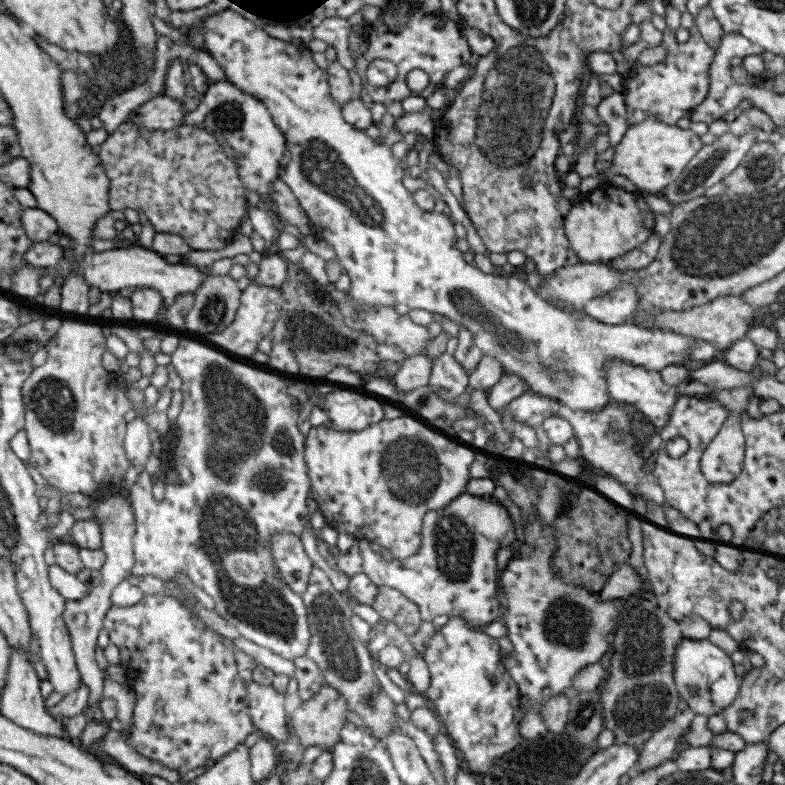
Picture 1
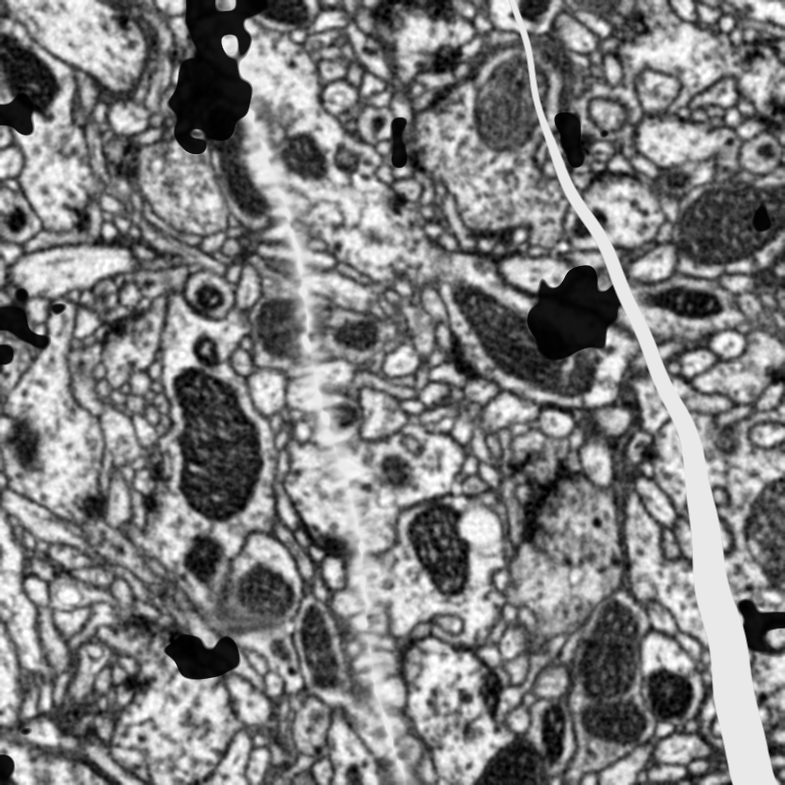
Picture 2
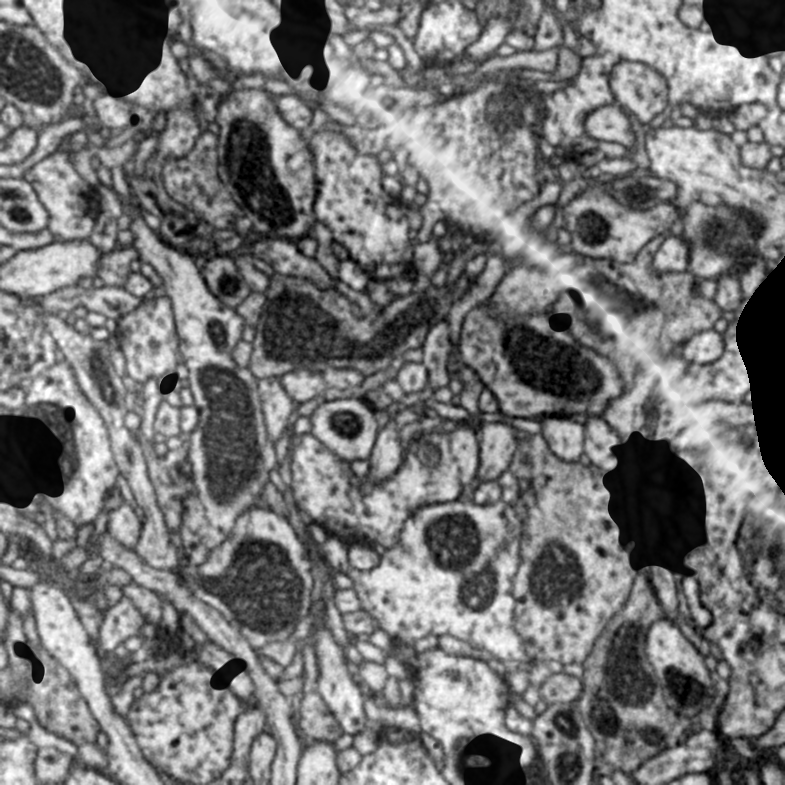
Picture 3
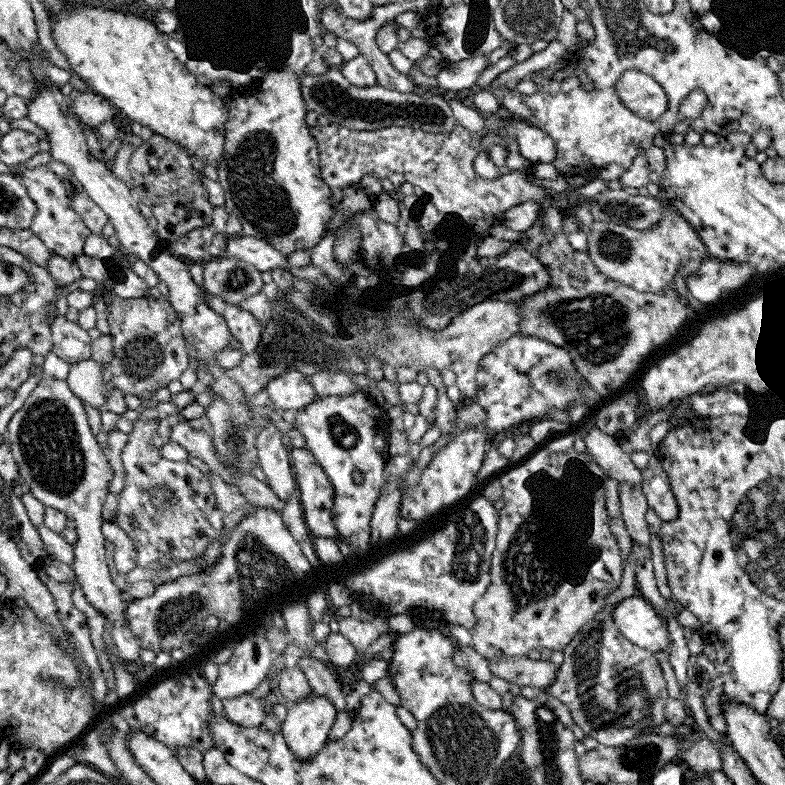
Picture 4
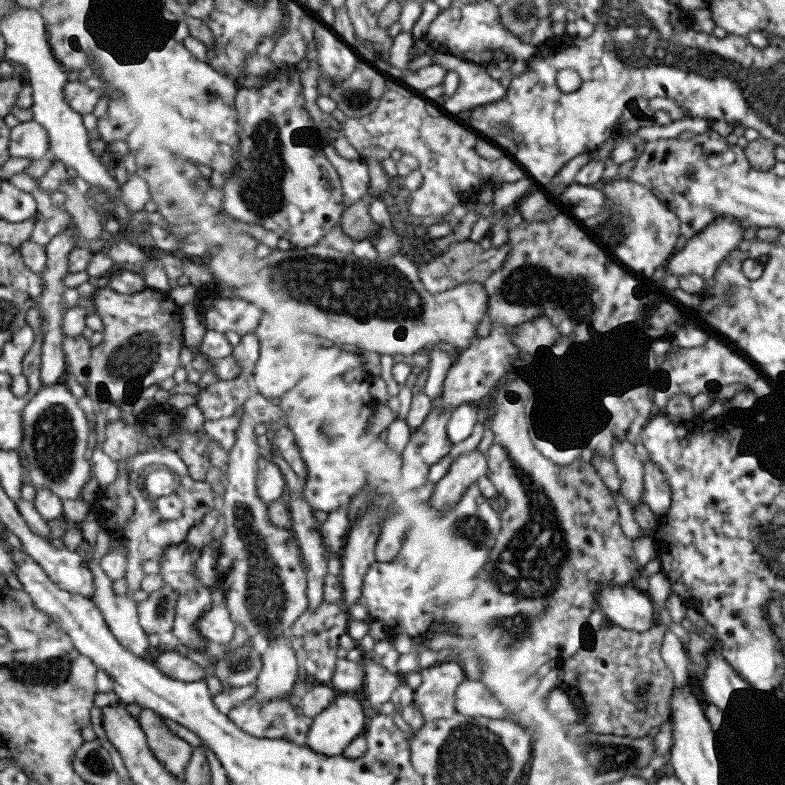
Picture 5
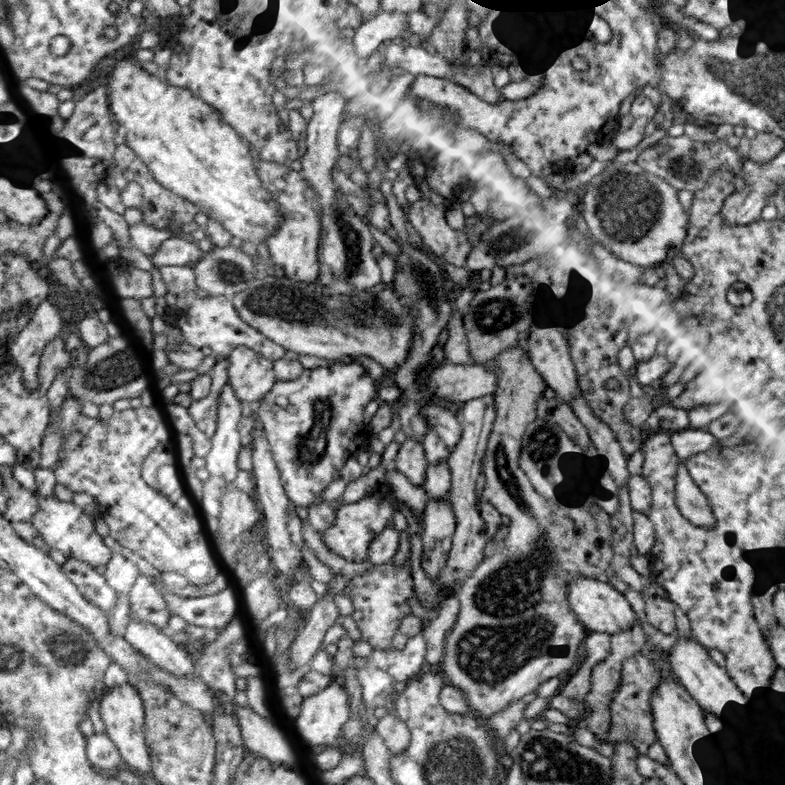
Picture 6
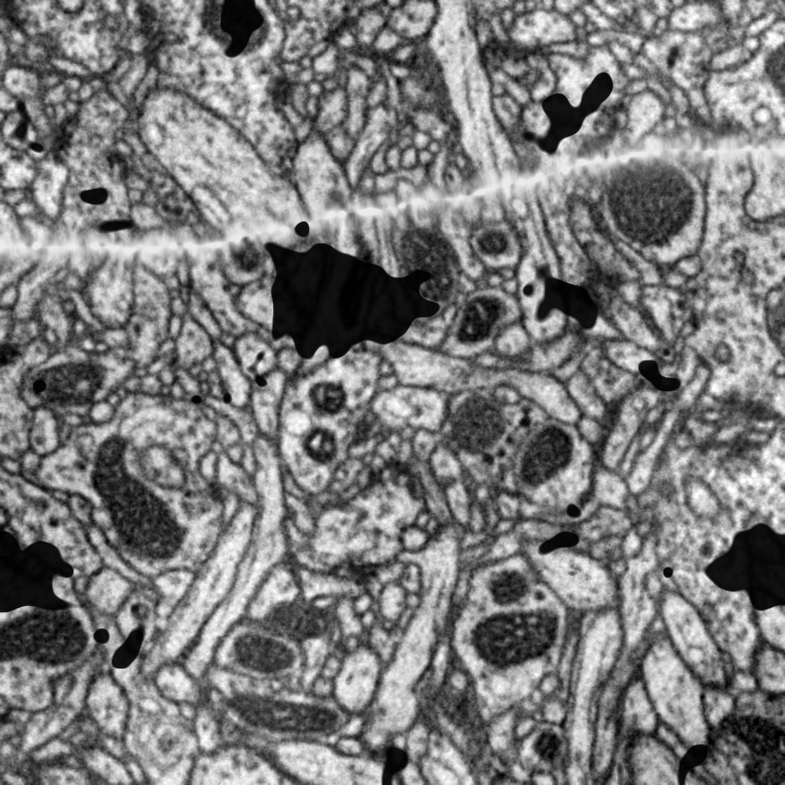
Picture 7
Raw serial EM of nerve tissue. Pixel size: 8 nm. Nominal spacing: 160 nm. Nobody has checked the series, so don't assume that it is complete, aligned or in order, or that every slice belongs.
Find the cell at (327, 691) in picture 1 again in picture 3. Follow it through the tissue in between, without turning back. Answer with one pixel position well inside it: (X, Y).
(315, 720)

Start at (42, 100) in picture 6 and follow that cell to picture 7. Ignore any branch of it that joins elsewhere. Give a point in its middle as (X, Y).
(22, 82)

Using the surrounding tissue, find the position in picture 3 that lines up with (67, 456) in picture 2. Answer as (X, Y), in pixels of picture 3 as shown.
(85, 448)

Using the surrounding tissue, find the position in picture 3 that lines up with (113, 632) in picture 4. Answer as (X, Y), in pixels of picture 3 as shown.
(108, 623)

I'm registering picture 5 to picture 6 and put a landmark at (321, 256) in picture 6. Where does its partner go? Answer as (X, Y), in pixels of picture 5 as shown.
(326, 235)

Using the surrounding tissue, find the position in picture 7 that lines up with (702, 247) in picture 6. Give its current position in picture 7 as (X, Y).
(719, 248)

